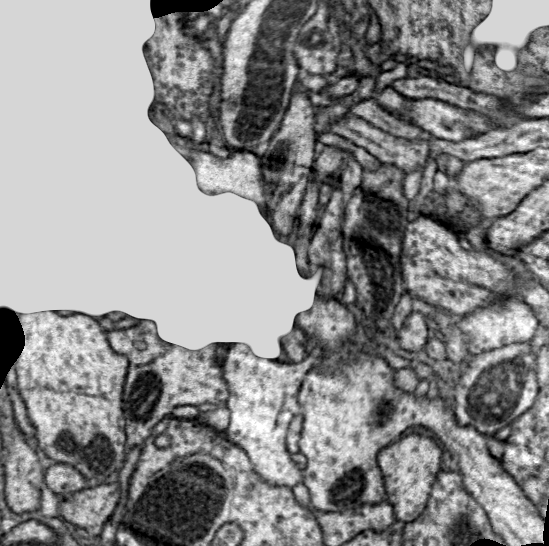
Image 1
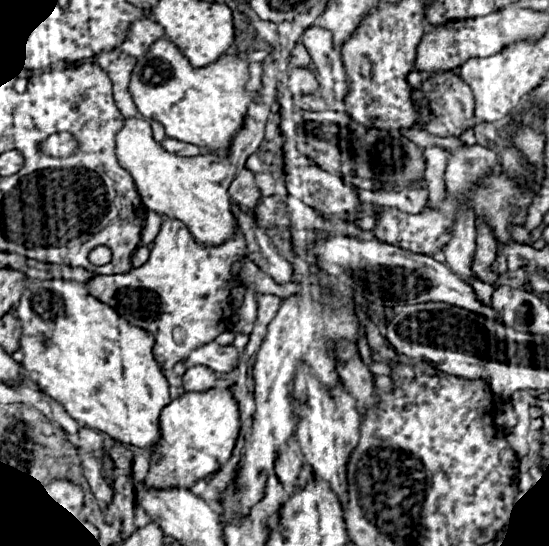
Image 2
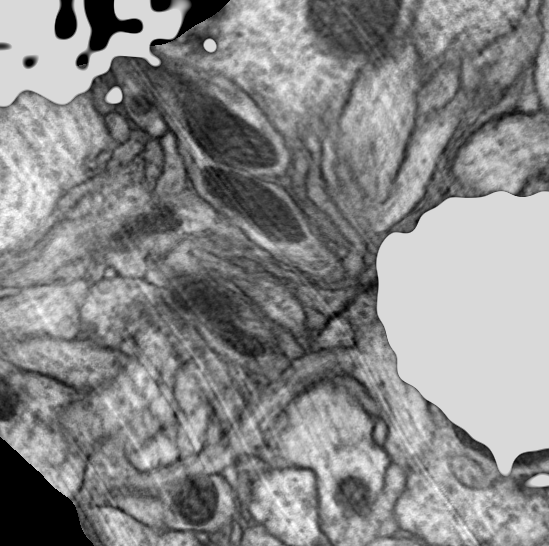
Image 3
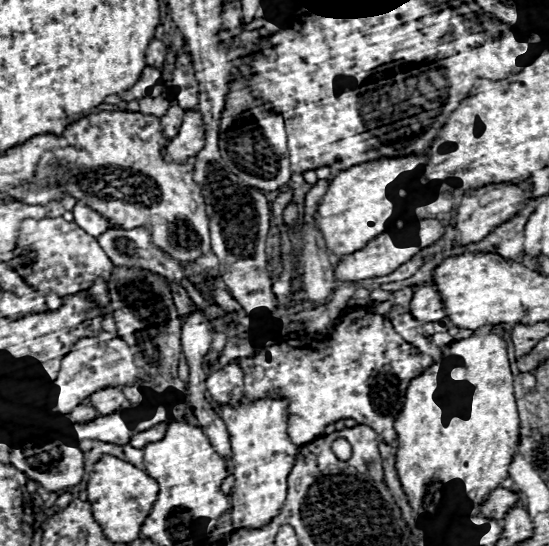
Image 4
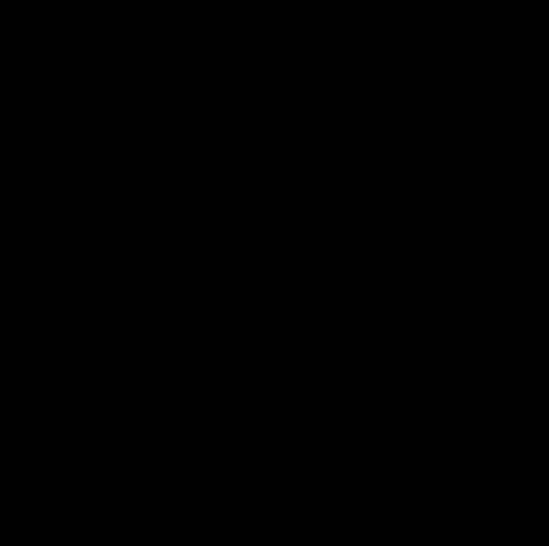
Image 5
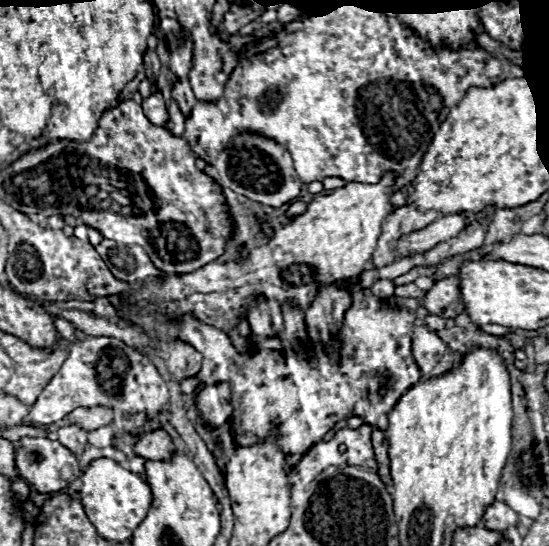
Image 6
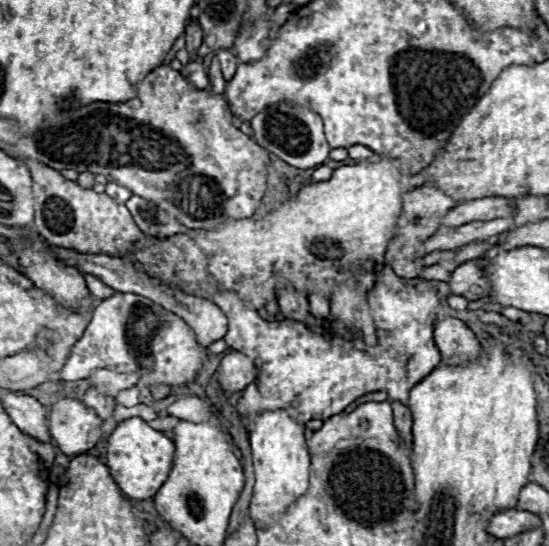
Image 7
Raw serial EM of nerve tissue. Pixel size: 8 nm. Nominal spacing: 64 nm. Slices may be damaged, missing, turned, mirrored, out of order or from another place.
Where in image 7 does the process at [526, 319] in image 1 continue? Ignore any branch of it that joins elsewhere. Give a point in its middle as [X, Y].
[20, 373]

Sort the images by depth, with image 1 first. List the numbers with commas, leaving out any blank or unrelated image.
1, 2, 3, 4, 6, 7

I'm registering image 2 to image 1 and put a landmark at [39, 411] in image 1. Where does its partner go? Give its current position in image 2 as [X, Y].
[60, 384]

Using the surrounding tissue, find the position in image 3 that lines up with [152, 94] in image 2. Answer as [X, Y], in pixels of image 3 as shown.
[365, 470]

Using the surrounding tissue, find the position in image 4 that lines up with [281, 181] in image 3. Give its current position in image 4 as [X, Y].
[268, 194]

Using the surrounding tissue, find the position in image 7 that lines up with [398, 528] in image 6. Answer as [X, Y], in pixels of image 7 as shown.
[420, 503]

